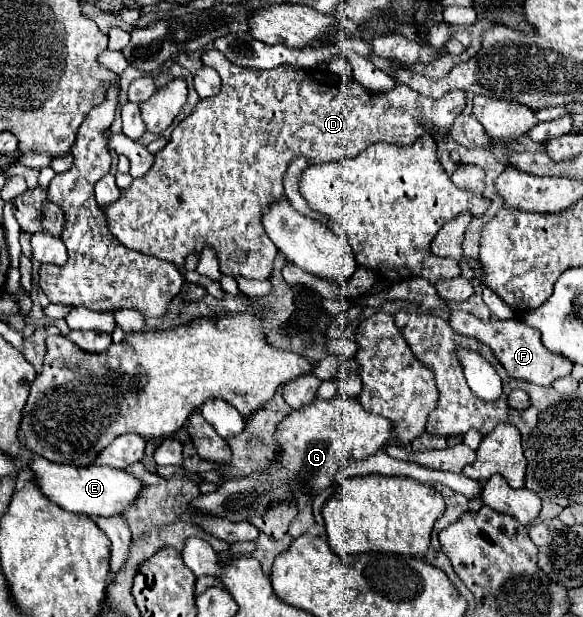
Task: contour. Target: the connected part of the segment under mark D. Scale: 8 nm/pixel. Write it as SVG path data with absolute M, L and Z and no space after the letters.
M215 48L203 52L201 60L221 76L221 92L199 100L195 112L173 130L167 146L155 154L153 168L143 178L135 178L127 190L121 190L121 200L117 200L117 204L103 210L107 212L109 230L117 236L117 240L121 240L121 244L177 266L185 262L189 252L201 252L201 248L209 244L217 252L221 272L233 278L245 276L267 280L271 276L277 248L269 236L265 236L261 210L271 200L285 196L281 178L287 164L295 156L305 154L309 164L325 164L339 158L355 158L369 144L377 142L409 146L425 134L425 130L419 128L419 122L433 126L433 134L445 136L453 120L467 106L467 94L461 90L453 90L441 100L419 96L405 84L397 84L389 92L375 94L359 86L353 78L335 72L311 72L289 64L273 70L241 68L231 64Z

